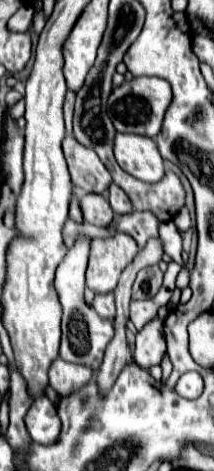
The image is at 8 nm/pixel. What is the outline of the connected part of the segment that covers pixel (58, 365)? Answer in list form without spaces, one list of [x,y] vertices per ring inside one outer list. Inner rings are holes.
[[[56,359],[50,365],[48,383],[50,383],[50,387],[56,389],[58,395],[68,395],[70,391],[88,383],[92,377],[94,377],[92,369],[88,369],[84,365],[74,365],[74,363],[66,363],[62,359]]]

